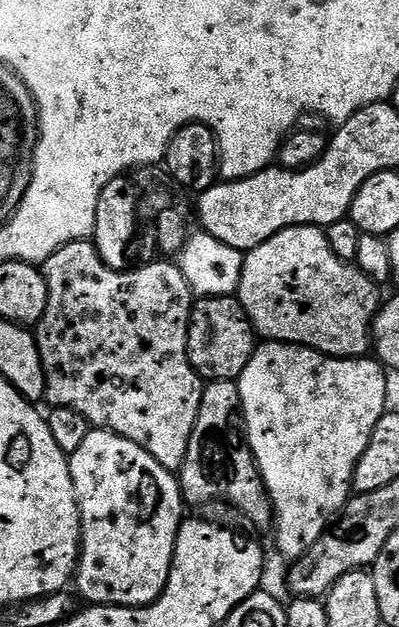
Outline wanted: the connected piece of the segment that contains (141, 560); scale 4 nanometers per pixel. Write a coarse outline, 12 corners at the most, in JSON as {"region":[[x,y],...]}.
{"region":[[92,430],[68,468],[79,598],[149,607],[186,515],[179,478]]}

